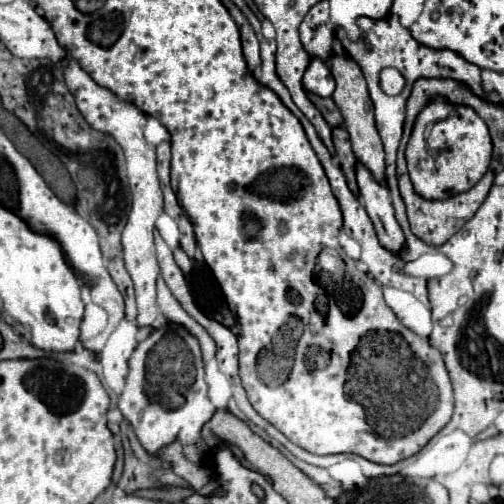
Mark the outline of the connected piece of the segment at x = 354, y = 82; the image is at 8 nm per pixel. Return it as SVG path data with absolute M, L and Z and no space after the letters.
M331 54L329 58L329 68L331 74L335 78L335 92L333 92L333 102L337 104L337 108L343 114L345 120L345 128L349 132L349 140L353 146L353 152L357 156L357 160L361 160L375 176L375 180L383 180L385 178L385 154L383 154L383 144L381 138L377 134L375 128L375 120L373 120L373 104L367 92L367 82L365 76L361 72L361 68L345 54Z

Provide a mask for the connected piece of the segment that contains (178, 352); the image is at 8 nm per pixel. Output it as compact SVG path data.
M169 322L165 330L153 330L149 338L137 344L129 358L129 374L125 390L119 396L119 410L147 452L157 452L179 438L191 462L203 460L209 448L201 438L201 426L213 416L215 406L207 398L199 342L183 326Z

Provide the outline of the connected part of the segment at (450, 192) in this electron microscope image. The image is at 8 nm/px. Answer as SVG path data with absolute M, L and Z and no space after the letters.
M443 98L431 100L417 116L405 150L407 168L415 192L427 200L443 200L471 190L491 162L491 136L485 122L467 106L455 106Z

